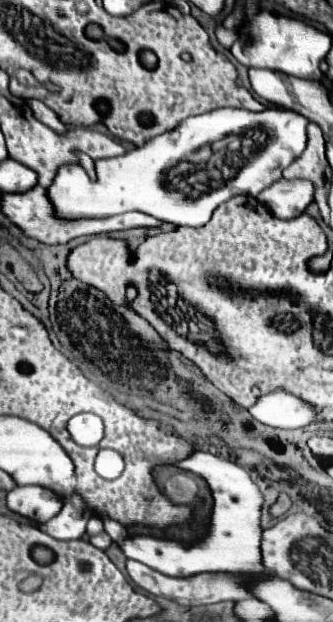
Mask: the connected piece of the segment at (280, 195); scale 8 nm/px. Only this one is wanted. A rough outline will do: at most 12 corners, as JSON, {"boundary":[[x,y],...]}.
{"boundary":[[277,180],[257,200],[281,220],[305,212],[313,186]]}

